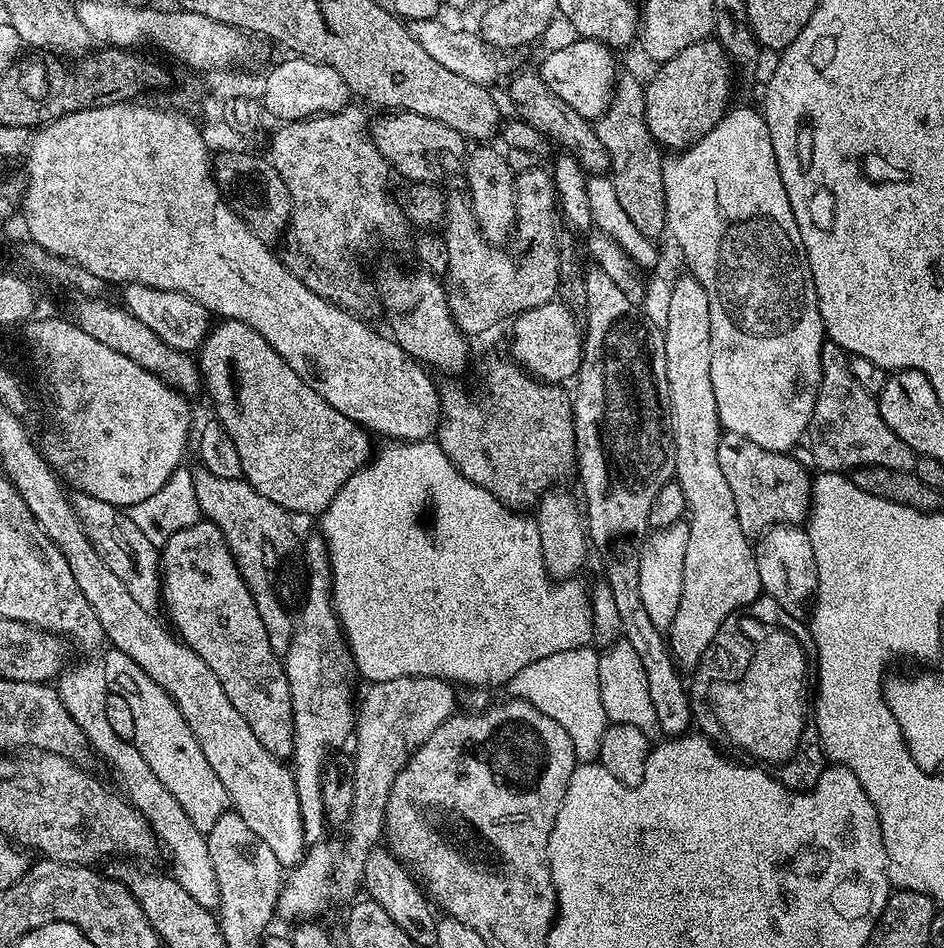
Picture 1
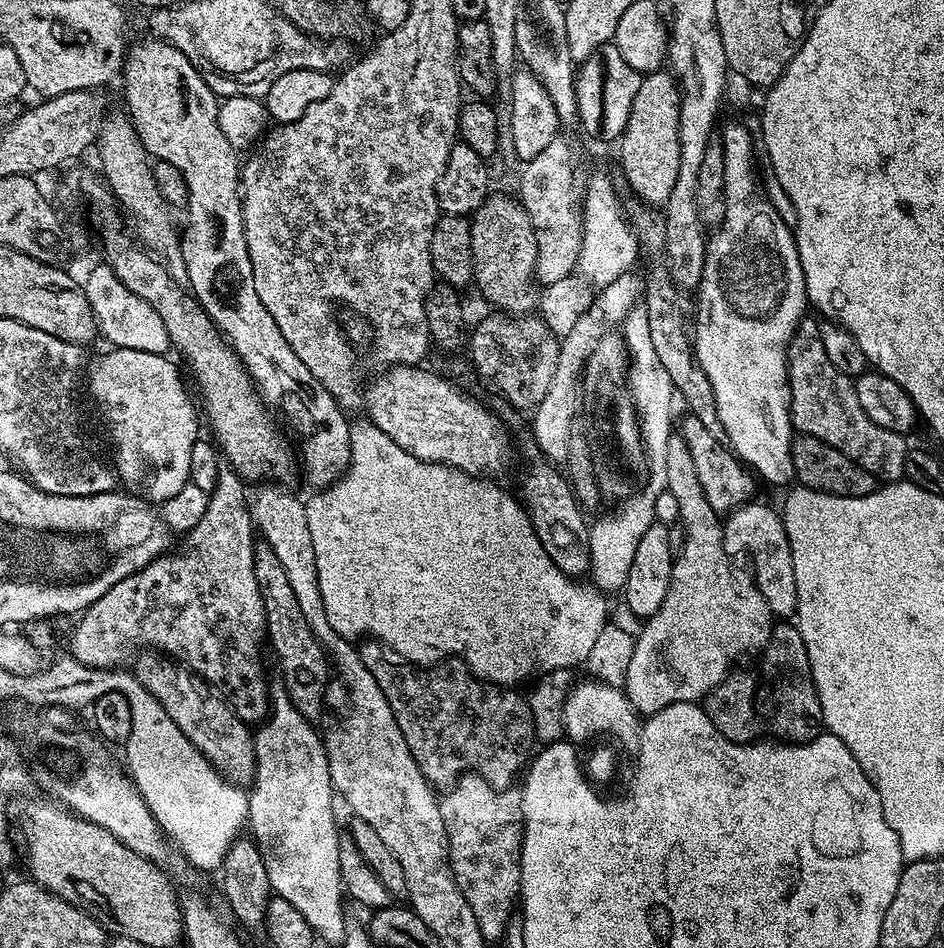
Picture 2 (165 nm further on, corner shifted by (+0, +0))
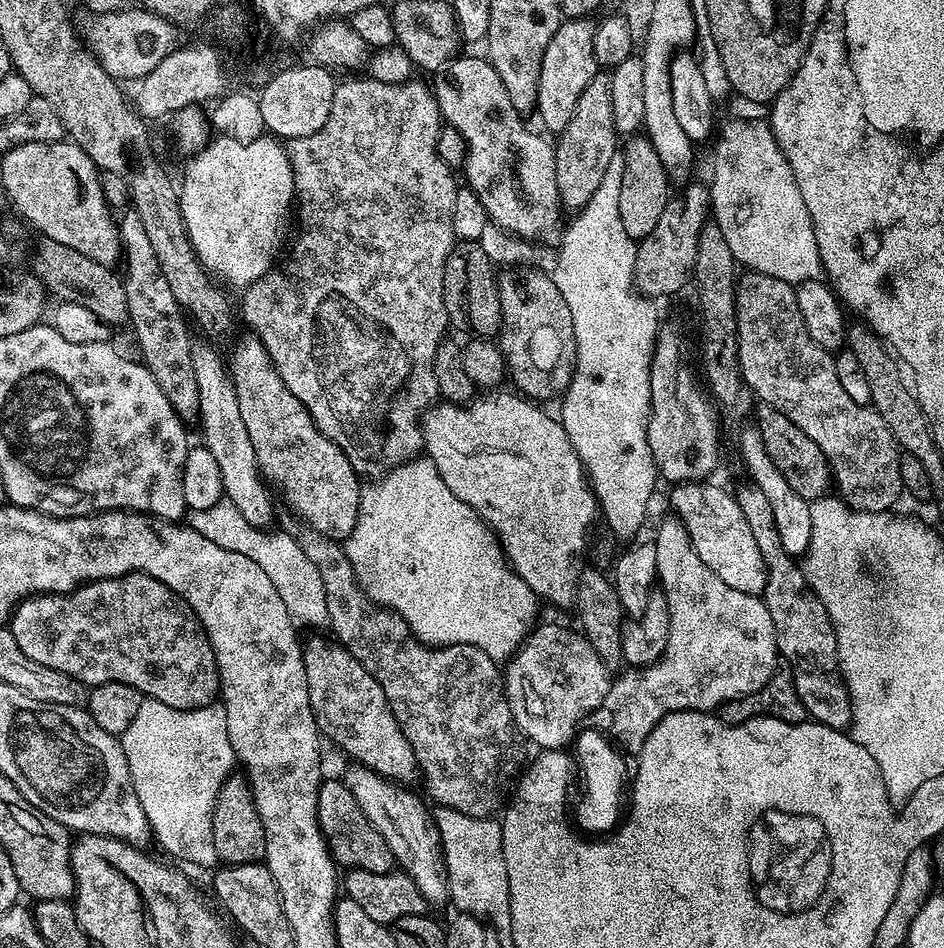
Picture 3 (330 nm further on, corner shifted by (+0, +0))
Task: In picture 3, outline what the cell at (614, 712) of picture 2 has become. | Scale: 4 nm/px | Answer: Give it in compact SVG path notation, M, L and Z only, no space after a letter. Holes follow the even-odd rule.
M539 624L525 635L520 647L507 661L506 695L516 731L525 741L533 740L537 744L535 747L540 750L564 750L573 743L578 729L584 724L583 720L595 708L599 709L603 705L610 683L610 668L602 662L602 658L598 658L594 646L590 646L590 642L579 631L571 632L560 624Z

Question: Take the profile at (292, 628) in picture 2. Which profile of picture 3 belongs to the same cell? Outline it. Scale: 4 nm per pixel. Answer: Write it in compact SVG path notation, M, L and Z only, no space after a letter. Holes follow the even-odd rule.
M312 640L303 645L304 665L306 666L306 682L308 683L308 701L312 707L312 713L316 715L316 727L325 737L328 736L348 756L353 756L355 763L361 768L374 770L380 776L393 781L401 786L411 785L412 779L417 779L418 769L414 750L410 750L410 742L406 742L406 734L398 726L394 714L390 710L390 702L386 702L386 694L382 694L382 686L350 654L341 648L339 643L327 644L324 640Z

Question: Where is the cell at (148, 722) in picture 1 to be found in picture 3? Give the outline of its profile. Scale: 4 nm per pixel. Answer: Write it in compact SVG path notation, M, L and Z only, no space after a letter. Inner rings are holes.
M145 699L130 726L118 743L126 754L130 778L138 794L138 802L152 827L155 843L160 843L172 856L197 864L200 868L217 867L218 861L212 841L212 811L218 798L218 790L233 775L237 763L230 746L230 734L226 734L226 710L223 703L213 702L205 708L175 708L166 702Z

